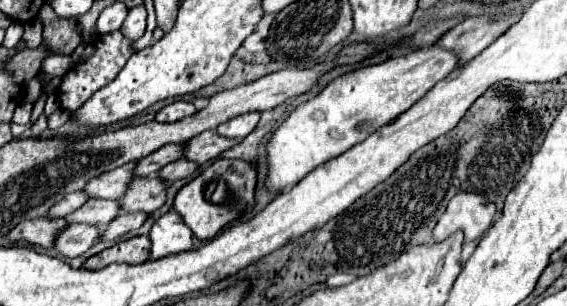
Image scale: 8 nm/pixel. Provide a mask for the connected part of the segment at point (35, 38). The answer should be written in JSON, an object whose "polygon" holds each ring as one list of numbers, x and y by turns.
{"polygon":[[35,18,35,20,29,20,23,24,25,26,25,34,23,34,23,40,27,42,29,48,39,48,41,46,41,20]]}

